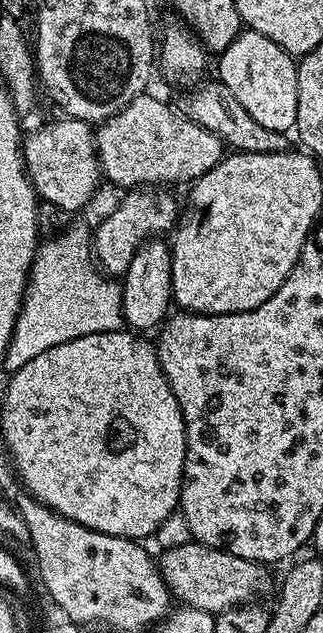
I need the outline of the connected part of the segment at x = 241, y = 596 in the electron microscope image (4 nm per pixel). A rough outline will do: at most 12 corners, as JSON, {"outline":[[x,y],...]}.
{"outline":[[197,540],[162,550],[162,579],[217,616],[270,590],[265,565]]}

